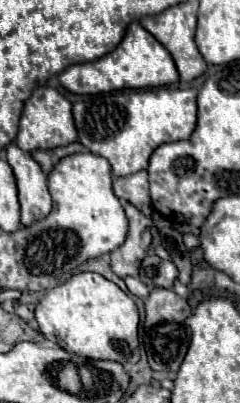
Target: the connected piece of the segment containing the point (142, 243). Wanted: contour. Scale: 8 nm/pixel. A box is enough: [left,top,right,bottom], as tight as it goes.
[110,202,152,278]

